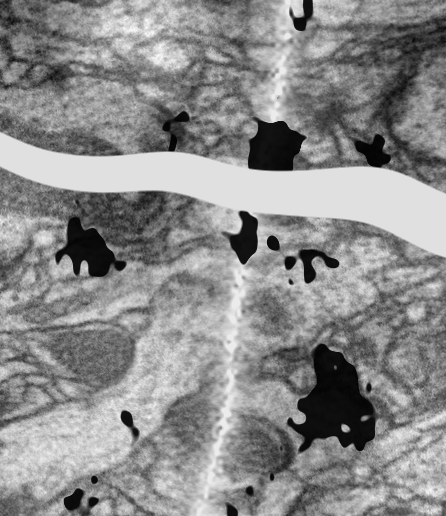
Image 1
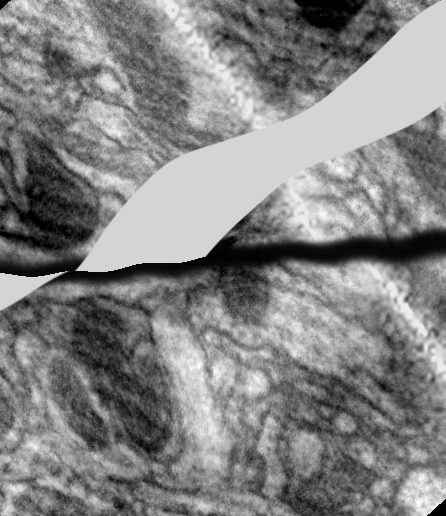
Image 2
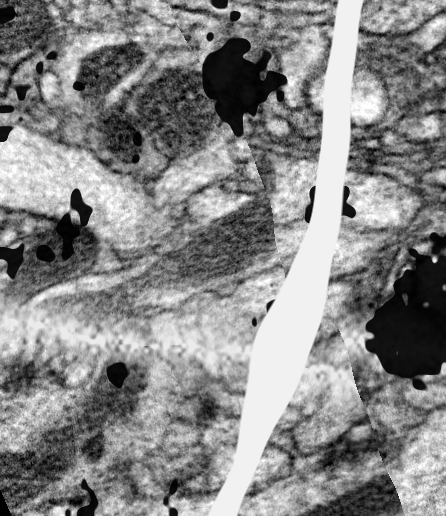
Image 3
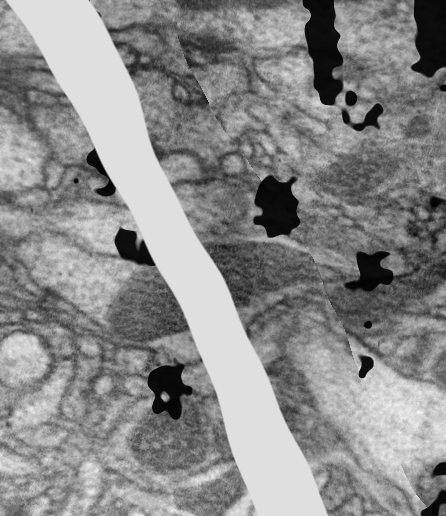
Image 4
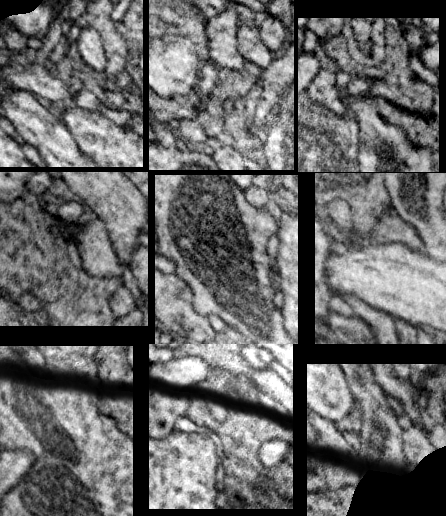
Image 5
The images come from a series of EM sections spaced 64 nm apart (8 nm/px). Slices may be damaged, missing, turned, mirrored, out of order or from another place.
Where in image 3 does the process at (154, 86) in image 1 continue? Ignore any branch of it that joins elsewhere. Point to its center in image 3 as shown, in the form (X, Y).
(222, 427)

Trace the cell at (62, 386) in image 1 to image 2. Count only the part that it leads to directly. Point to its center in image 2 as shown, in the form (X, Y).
(13, 222)

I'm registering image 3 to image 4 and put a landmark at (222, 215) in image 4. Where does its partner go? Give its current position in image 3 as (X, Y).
(234, 302)

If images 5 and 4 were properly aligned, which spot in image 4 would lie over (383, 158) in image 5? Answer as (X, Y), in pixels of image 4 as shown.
(204, 499)

